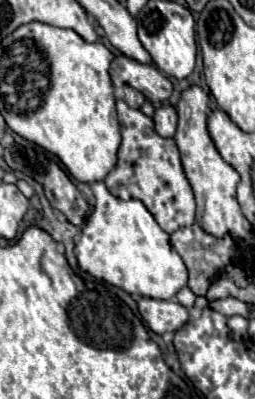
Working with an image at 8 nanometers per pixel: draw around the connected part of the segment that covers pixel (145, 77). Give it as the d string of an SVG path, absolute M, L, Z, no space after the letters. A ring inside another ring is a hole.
M122 58L112 61L110 76L114 86L130 84L140 90L150 102L164 102L172 94L172 82L154 66L136 62L132 58Z

